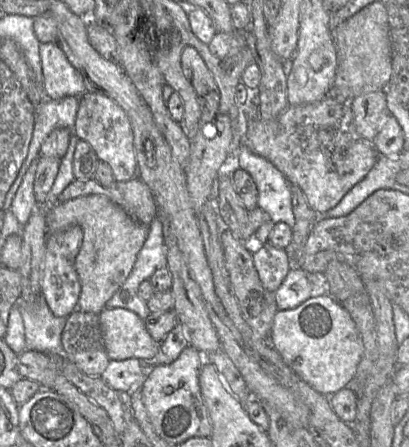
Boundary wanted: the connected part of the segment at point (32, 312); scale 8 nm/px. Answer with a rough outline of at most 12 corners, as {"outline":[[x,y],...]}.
{"outline":[[42,293],[16,305],[25,350],[64,358],[67,317],[54,316]]}

